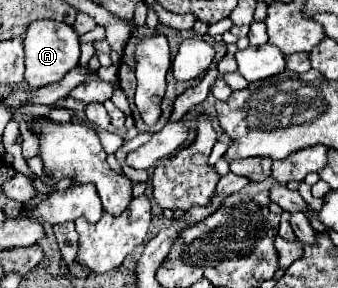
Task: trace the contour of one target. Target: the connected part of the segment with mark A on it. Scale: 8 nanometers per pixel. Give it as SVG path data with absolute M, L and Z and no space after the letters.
M42 19L30 23L24 35L24 51L26 51L26 83L32 89L40 89L50 83L58 83L68 71L72 71L78 65L80 39L70 25Z

